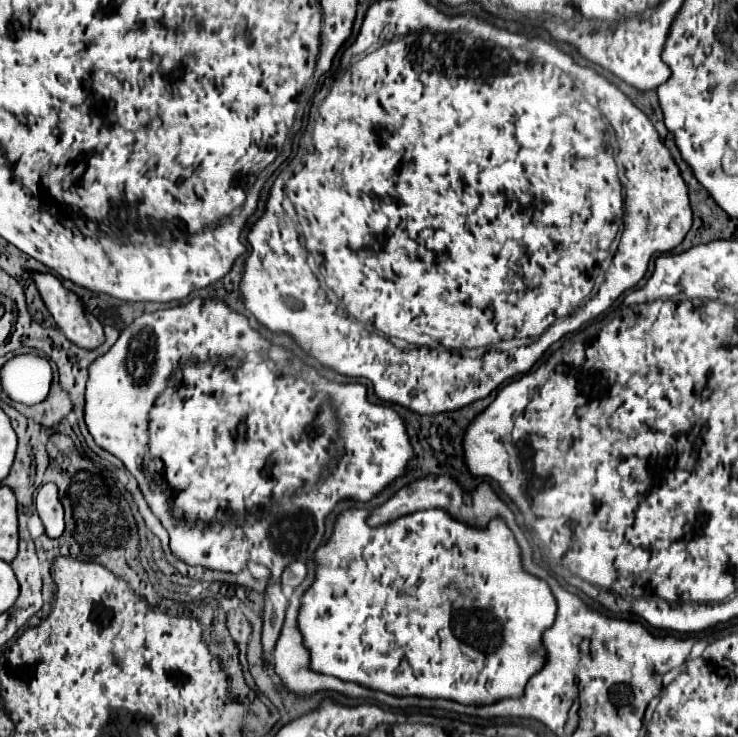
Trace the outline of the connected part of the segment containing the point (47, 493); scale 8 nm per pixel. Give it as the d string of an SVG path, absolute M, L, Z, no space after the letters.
M45 483L39 489L39 493L35 497L35 507L37 507L39 519L45 525L47 537L53 537L53 539L59 537L65 529L65 523L63 523L63 507L59 503L57 487L53 483Z

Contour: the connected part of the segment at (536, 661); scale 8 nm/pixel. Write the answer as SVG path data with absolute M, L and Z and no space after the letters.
M363 509L345 511L337 519L337 525L329 543L319 547L313 557L315 581L301 597L301 609L299 609L299 629L303 633L303 643L311 653L311 669L315 669L317 673L327 673L337 679L353 681L369 689L385 691L391 695L441 697L441 699L453 699L465 705L485 705L485 703L495 703L503 697L519 697L529 677L543 667L541 633L553 625L557 603L549 585L543 579L537 579L527 571L523 571L519 547L509 527L503 525L501 519L493 519L487 525L487 529L475 529L451 519L443 509L419 511L379 527L369 527L365 523L367 515L369 513Z

